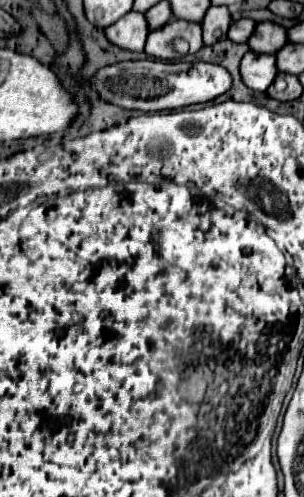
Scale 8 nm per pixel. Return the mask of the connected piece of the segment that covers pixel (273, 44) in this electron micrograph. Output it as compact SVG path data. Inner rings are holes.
M272 21L258 23L252 39L248 41L252 51L270 53L270 55L278 53L286 43L288 43L286 29L282 25L278 25L278 23L272 23Z

